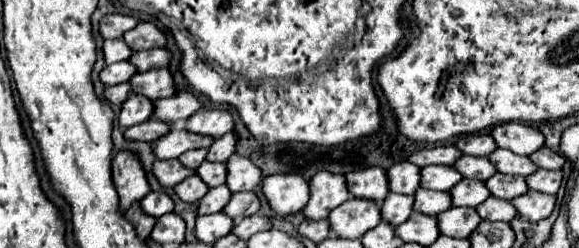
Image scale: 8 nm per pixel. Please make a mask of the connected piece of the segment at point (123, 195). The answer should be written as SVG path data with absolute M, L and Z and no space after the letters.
M119 149L115 153L113 183L117 187L119 205L123 211L127 211L133 201L141 201L151 191L139 155L129 149Z

